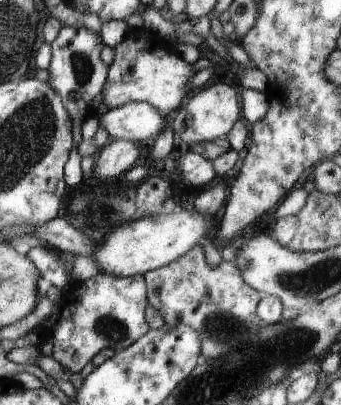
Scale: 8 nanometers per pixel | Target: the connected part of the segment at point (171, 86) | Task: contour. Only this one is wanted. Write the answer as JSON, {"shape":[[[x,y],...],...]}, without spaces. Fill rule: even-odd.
{"shape":[[[143,26],[128,27],[125,37],[111,48],[114,52],[113,59],[108,66],[106,79],[100,90],[102,98],[96,104],[101,104],[107,109],[114,109],[131,101],[143,101],[165,116],[171,110],[177,110],[193,94],[190,89],[186,88],[188,78],[194,73],[191,70],[191,64],[180,58],[176,50],[170,49],[165,40],[156,42],[150,39],[149,33]]]}

